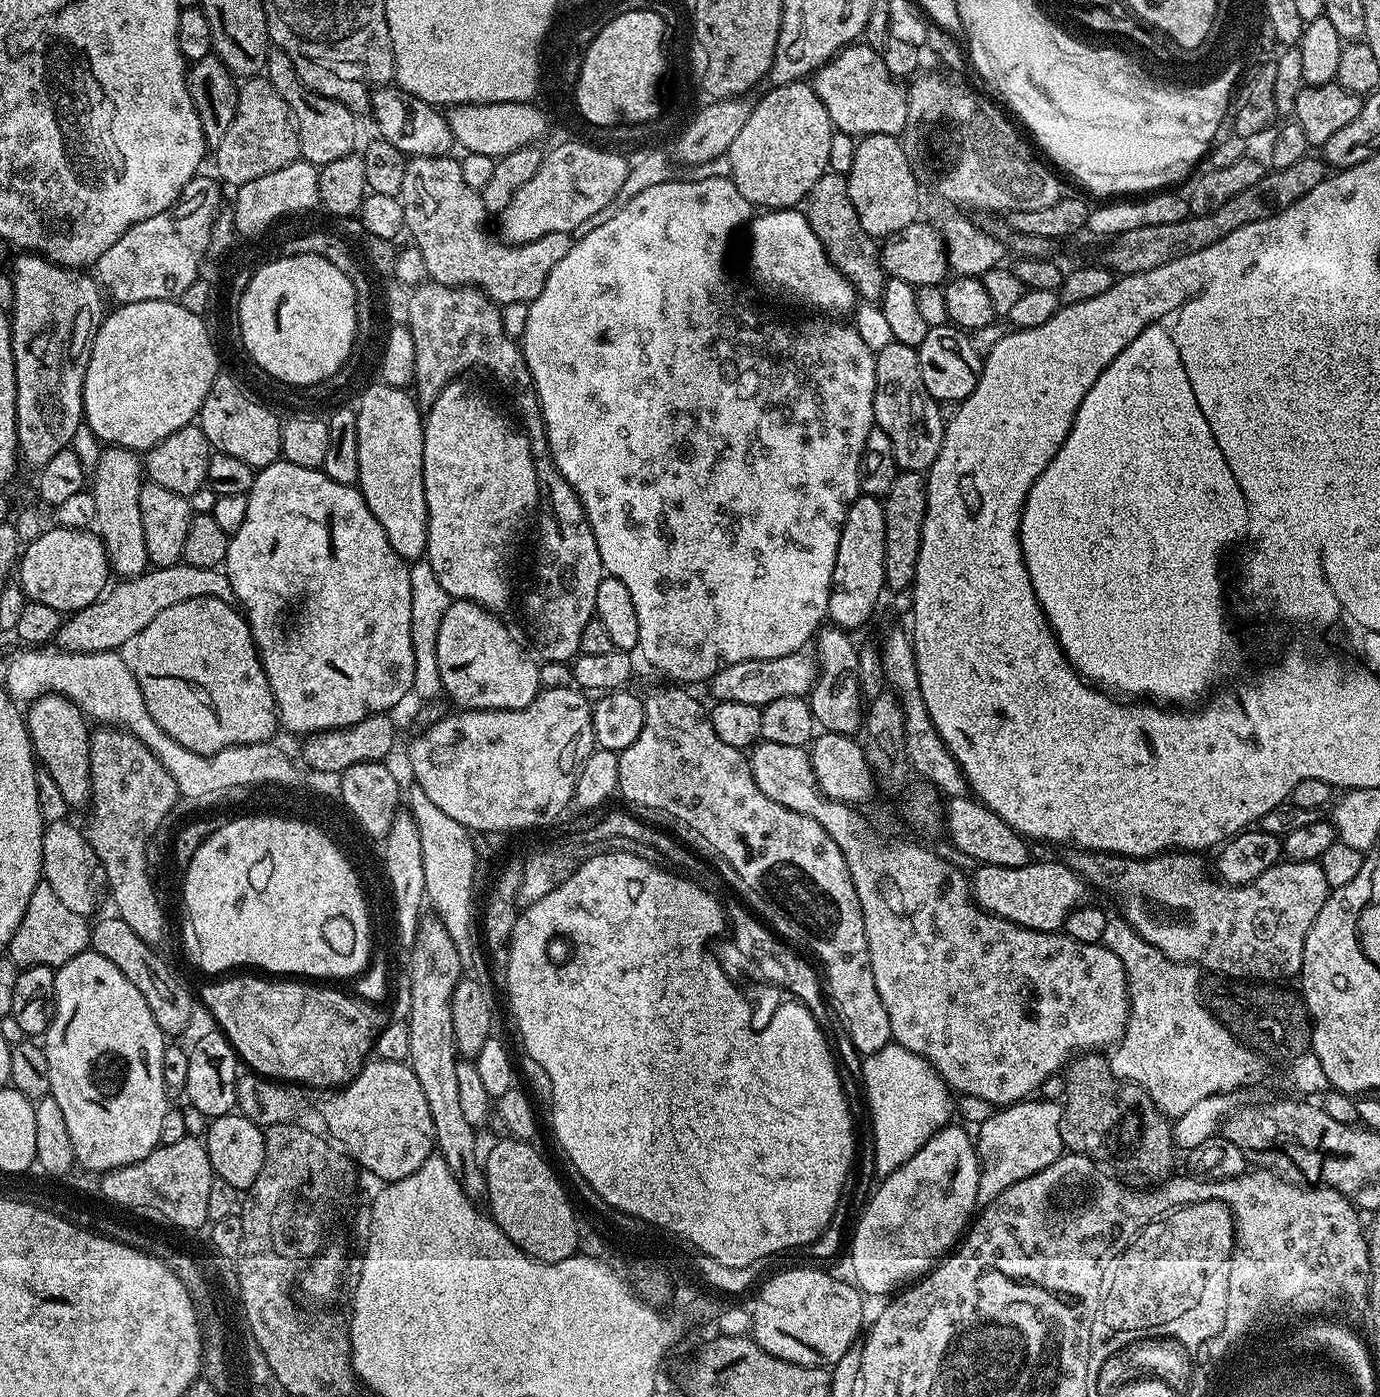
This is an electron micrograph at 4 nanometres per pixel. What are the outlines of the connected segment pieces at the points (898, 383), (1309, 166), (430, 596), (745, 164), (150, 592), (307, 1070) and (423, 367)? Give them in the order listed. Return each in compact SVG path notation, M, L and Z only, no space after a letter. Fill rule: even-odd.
M887 342L876 352L876 385L874 386L874 424L886 430L890 438L890 446L894 446L894 458L897 469L901 472L927 473L932 463L938 458L944 441L945 423L939 413L939 403L926 390L926 382L922 382L922 366L918 362L915 348L905 344Z
M1319 155L1303 156L1294 166L1277 168L1269 171L1250 190L1242 190L1242 194L1234 194L1226 206L1218 206L1210 214L1201 216L1189 215L1182 222L1169 222L1167 226L1141 226L1138 230L1130 230L1126 234L1115 237L1112 244L1104 252L1102 263L1120 276L1142 274L1146 270L1158 270L1158 266L1166 266L1166 262L1174 262L1174 258L1186 258L1186 254L1194 254L1206 250L1206 246L1214 246L1214 242L1222 242L1226 234L1234 234L1238 226L1250 226L1250 222L1262 222L1262 218L1271 218L1275 212L1286 210L1286 206L1294 206L1314 186L1318 186L1326 178L1327 167Z
M421 558L408 569L410 574L410 646L414 646L414 682L412 692L417 701L441 699L444 687L442 674L438 674L438 630L442 627L442 617L450 610L453 599L438 583L434 566L427 558Z
M795 80L789 84L778 84L769 87L769 92L752 105L750 118L746 118L746 126L742 126L738 138L730 142L726 155L729 158L734 186L738 186L738 194L746 198L760 210L778 208L796 208L811 192L814 182L829 171L830 138L833 134L832 119L821 102L820 96L811 83Z
M183 562L165 568L152 566L140 576L124 578L116 583L99 600L71 613L61 623L54 641L55 647L62 652L114 652L130 642L130 638L146 630L146 626L150 626L150 622L154 622L162 610L178 606L178 602L213 596L227 604L236 604L234 586L230 586L227 572L220 568L190 566Z
M232 974L213 980L216 981L201 990L199 999L216 1020L217 1029L228 1037L237 1057L243 1063L245 1060L255 1075L277 1082L297 1080L300 1084L313 1084L316 1088L327 1090L348 1085L369 1059L378 1034L386 1023L386 1017L380 1013L377 1005L369 1004L355 994L347 996L336 988L319 988L316 982L301 982L296 978L265 978L260 974Z
M421 282L415 285L411 289L412 297L408 300L408 320L406 320L406 327L410 330L410 334L414 338L414 374L416 379L414 381L414 389L416 388L415 395L418 397L419 403L424 406L431 405L432 401L436 399L436 395L443 390L446 385L451 384L454 380L459 380L468 372L471 368L485 368L494 379L500 384L505 384L508 387L508 392L512 395L512 400L516 403L516 408L520 411L520 416L524 419L522 423L523 431L526 433L529 440L532 442L532 455L540 458L536 462L536 477L540 483L540 506L538 509L538 528L540 524L540 544L544 547L544 553L536 560L536 581L532 584L532 589L524 596L524 616L528 619L528 632L532 635L532 640L536 643L536 648L545 656L548 660L553 660L556 664L567 665L569 662L575 660L575 658L581 654L580 647L582 646L582 632L586 628L586 624L594 619L596 615L596 603L598 602L598 586L604 581L606 575L604 567L602 566L602 554L598 554L598 542L594 542L594 530L590 526L590 522L586 518L584 513L584 507L582 502L578 498L578 494L570 486L570 482L566 482L566 478L552 463L551 459L544 458L549 455L548 442L544 434L544 419L540 413L540 403L536 397L536 387L532 384L532 375L530 370L526 366L524 361L524 354L519 343L516 344L510 337L504 333L504 316L501 309L498 307L495 300L489 300L487 296L478 288L451 288L445 284L437 284L435 282Z

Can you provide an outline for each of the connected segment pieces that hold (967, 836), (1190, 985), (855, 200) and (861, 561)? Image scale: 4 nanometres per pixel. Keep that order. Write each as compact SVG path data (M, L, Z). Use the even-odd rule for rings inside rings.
M971 795L951 797L943 809L942 824L946 832L948 828L953 846L962 855L976 860L977 865L1026 866L1033 859L1029 841Z
M1122 918L1108 919L1106 930L1102 930L1102 943L1118 954L1128 979L1128 1025L1124 1027L1124 1037L1110 1056L1113 1074L1119 1080L1131 1080L1141 1087L1144 1084L1162 1084L1172 1076L1184 1076L1184 1072L1200 1070L1196 1064L1204 1064L1204 1056L1196 1056L1196 1024L1204 1024L1205 1013L1197 1007L1196 996L1193 996L1200 972L1193 965L1166 958L1162 950L1150 946L1150 942L1141 938ZM1176 1032L1184 1032L1184 1036L1180 1036L1180 1044L1176 1044Z
M886 134L863 137L854 150L854 166L850 166L846 175L848 197L866 234L873 238L887 238L917 223L922 188L897 137Z
M859 495L846 514L846 522L838 538L838 558L834 562L834 578L830 590L827 619L835 627L845 630L860 628L872 616L876 603L880 600L880 591L885 591L884 583L884 543L886 542L886 518L883 503L877 497Z

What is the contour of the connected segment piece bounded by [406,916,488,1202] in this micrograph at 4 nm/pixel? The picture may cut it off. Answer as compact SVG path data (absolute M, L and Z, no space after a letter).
M424 916L416 930L416 940L411 945L410 974L408 976L408 1002L410 1018L407 1019L410 1030L410 1054L408 1065L414 1070L415 1077L422 1085L422 1094L426 1094L426 1102L430 1105L430 1118L434 1122L434 1134L436 1135L435 1151L443 1156L450 1166L454 1178L462 1186L464 1193L473 1200L480 1202L488 1195L486 1190L486 1174L481 1157L476 1157L476 1132L477 1129L466 1122L458 1095L458 1079L456 1068L459 1064L456 1043L454 1042L453 1028L453 992L454 986L462 979L462 953L456 948L456 943L450 938L449 931L439 917Z

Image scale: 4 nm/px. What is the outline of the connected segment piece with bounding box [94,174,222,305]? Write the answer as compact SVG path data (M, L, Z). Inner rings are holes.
M197 174L181 194L180 199L162 214L154 214L154 218L146 218L146 222L138 222L102 254L94 265L94 276L101 289L116 299L117 305L146 302L147 300L176 300L201 275L200 263L206 260L205 252L210 239L211 224L215 222L217 213L221 211L220 188L211 175Z

